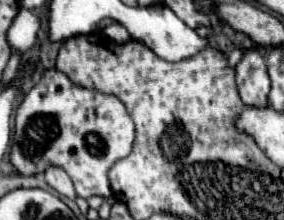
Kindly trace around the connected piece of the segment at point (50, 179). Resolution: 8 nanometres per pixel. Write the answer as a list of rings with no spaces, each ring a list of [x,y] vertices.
[[[48,168],[48,170],[44,172],[44,178],[46,178],[46,182],[48,182],[56,192],[60,192],[62,196],[66,196],[66,198],[70,198],[70,200],[76,200],[74,184],[72,184],[70,176],[68,176],[62,168]]]

